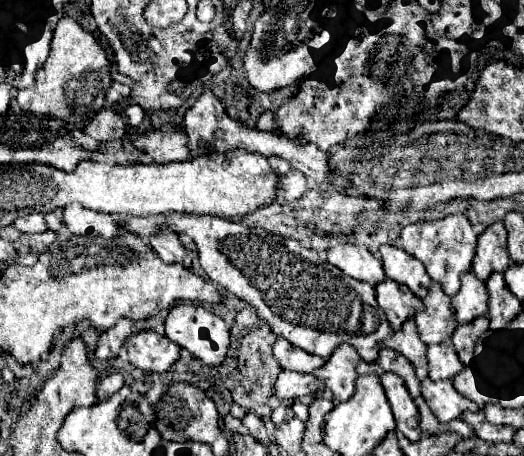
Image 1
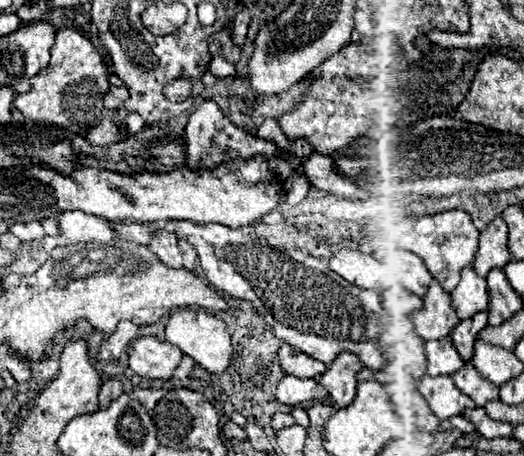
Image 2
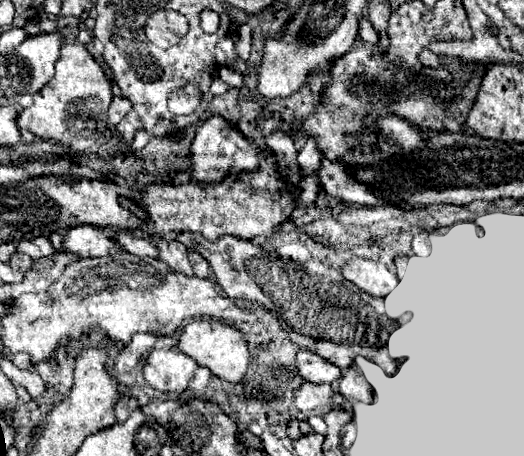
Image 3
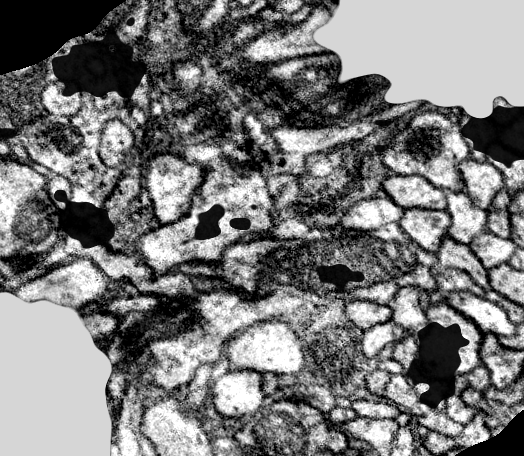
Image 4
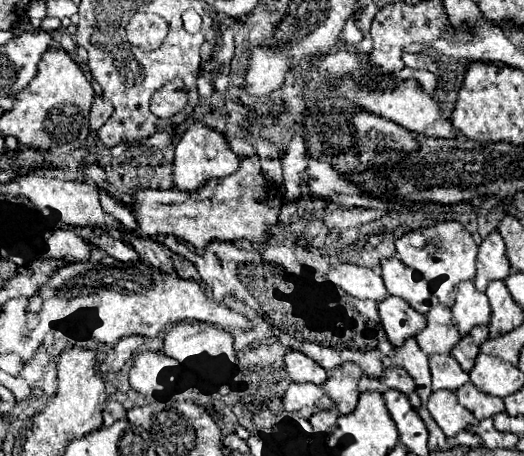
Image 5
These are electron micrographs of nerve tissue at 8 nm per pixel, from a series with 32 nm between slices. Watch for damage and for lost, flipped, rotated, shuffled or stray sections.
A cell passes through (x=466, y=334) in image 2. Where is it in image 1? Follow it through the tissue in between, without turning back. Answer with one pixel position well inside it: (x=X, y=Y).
(x=467, y=337)

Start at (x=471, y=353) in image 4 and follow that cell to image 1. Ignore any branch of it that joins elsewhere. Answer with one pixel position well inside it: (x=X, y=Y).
(x=355, y=427)

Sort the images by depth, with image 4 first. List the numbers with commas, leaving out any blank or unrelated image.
4, 5, 3, 2, 1

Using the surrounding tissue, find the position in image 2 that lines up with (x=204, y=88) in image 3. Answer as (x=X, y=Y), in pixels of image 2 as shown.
(x=199, y=77)

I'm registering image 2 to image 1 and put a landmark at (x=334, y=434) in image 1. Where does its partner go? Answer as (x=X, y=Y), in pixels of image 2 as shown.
(x=335, y=439)

